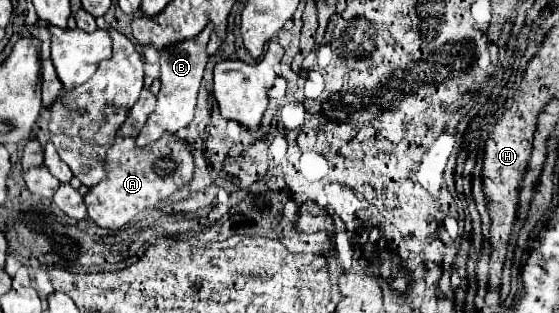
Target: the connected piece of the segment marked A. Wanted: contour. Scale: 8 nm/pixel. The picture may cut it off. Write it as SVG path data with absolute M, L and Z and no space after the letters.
M143 89L139 101L133 105L125 123L117 131L117 139L111 151L107 151L107 177L99 181L95 187L91 187L85 195L87 213L99 227L121 229L137 213L169 199L173 193L181 191L193 179L193 153L175 135L165 135L147 147L135 145L135 139L141 131L141 123L147 121L155 103L157 97L151 93L151 89Z

